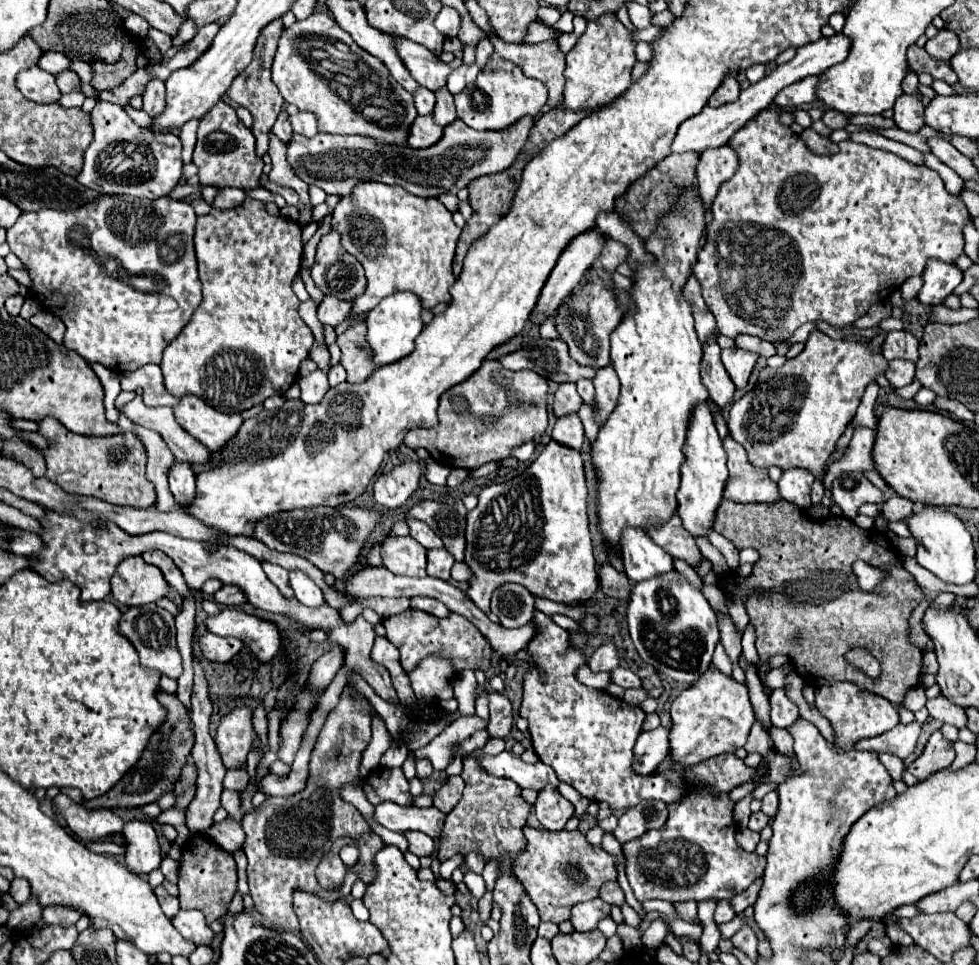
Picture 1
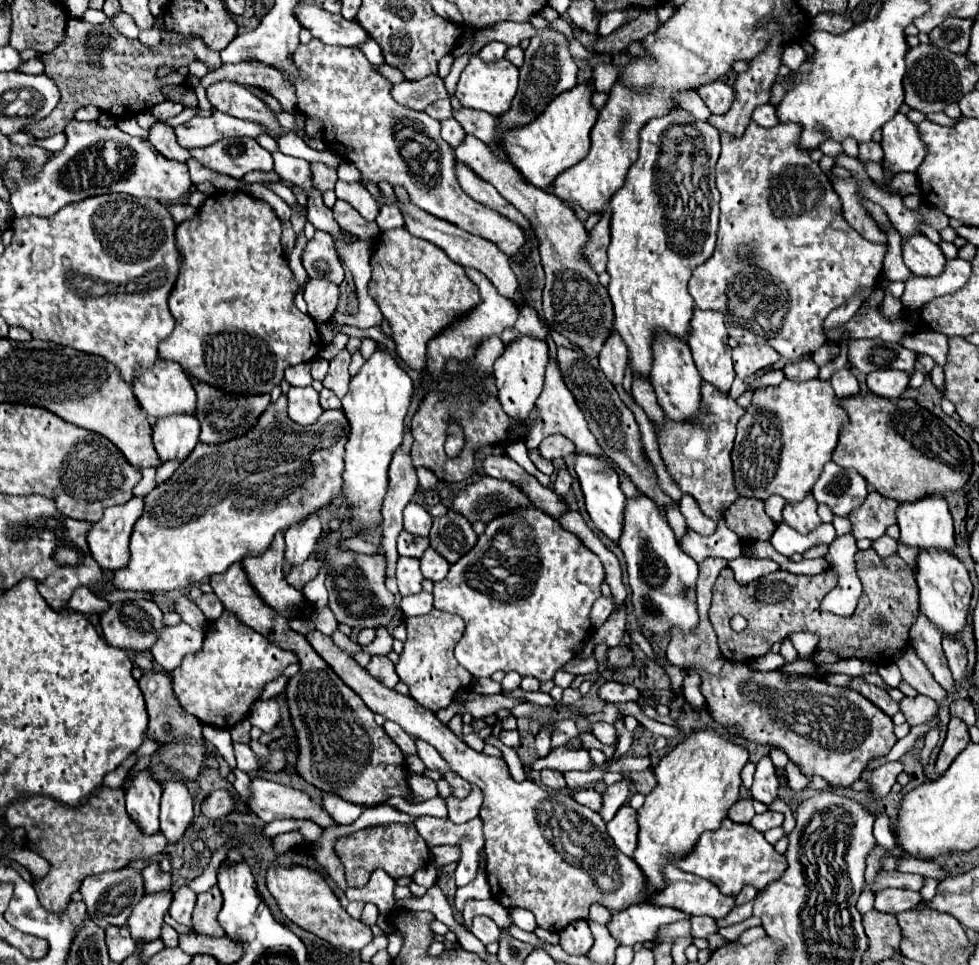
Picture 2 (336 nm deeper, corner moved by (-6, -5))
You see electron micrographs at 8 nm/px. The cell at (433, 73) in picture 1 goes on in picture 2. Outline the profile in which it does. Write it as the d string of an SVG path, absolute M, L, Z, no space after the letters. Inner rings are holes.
M300 4L296 8L300 24L312 32L314 38L320 38L324 44L332 46L360 46L370 36L360 28L356 20L346 20L342 14L330 14L316 4Z

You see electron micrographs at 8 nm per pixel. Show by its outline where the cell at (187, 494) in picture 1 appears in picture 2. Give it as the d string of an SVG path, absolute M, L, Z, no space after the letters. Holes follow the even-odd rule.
M166 416L158 418L152 440L162 462L184 462L198 444L200 422L194 416Z

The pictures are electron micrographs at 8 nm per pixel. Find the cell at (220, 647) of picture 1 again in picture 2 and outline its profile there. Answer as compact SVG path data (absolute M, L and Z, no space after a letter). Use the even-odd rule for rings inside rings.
M178 624L164 628L158 642L152 646L154 660L168 672L180 666L182 658L188 654L198 654L204 644L204 632L196 632L188 624Z

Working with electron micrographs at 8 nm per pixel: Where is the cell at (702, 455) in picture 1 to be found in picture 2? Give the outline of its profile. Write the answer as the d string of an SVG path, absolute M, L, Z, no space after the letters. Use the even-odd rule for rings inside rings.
M660 334L656 338L654 344L654 368L652 368L652 376L650 382L656 390L658 396L658 404L664 408L666 416L674 422L686 422L688 416L698 416L700 414L700 402L702 402L702 394L700 394L700 384L702 378L694 366L692 354L688 344L684 344L682 340L676 340L674 336L668 334Z

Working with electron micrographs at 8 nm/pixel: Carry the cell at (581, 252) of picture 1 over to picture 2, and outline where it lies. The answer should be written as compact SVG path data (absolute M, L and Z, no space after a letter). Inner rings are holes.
M518 336L510 344L506 344L502 356L494 364L494 376L500 402L506 408L508 416L524 420L524 416L528 416L528 412L534 408L542 392L546 364L548 364L548 344L544 340L534 336Z

